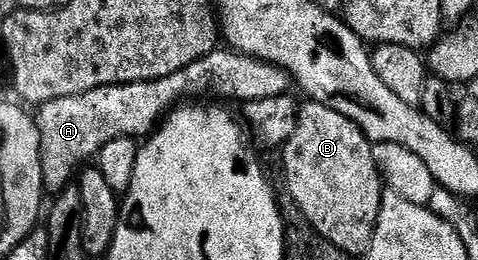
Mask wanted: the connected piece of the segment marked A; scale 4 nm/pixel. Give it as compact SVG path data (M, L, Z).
M217 49L186 65L186 69L170 73L170 77L141 83L119 83L90 89L74 97L58 97L43 104L37 110L40 112L35 112L34 115L40 134L40 157L45 188L53 193L63 191L73 182L77 172L89 161L95 160L110 141L139 140L140 135L151 136L169 112L185 101L199 100L196 98L207 91L212 95L221 95L224 99L237 99L237 104L243 105L250 101L262 101L269 97L289 94L293 83L288 71L278 65L241 51Z

